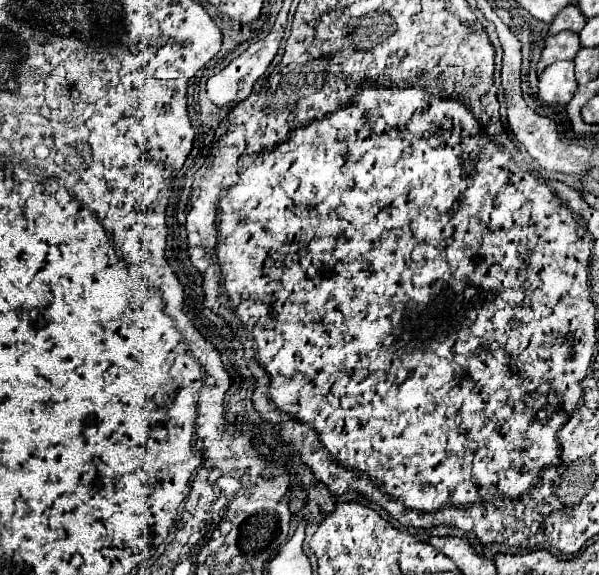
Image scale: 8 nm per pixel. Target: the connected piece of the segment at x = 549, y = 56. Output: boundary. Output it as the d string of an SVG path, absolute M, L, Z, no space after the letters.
M560 32L560 34L554 34L554 36L548 36L546 38L546 46L544 46L544 52L542 52L542 58L538 62L538 74L558 62L558 60L574 60L574 56L578 54L580 50L580 40L578 40L578 34L576 32Z

